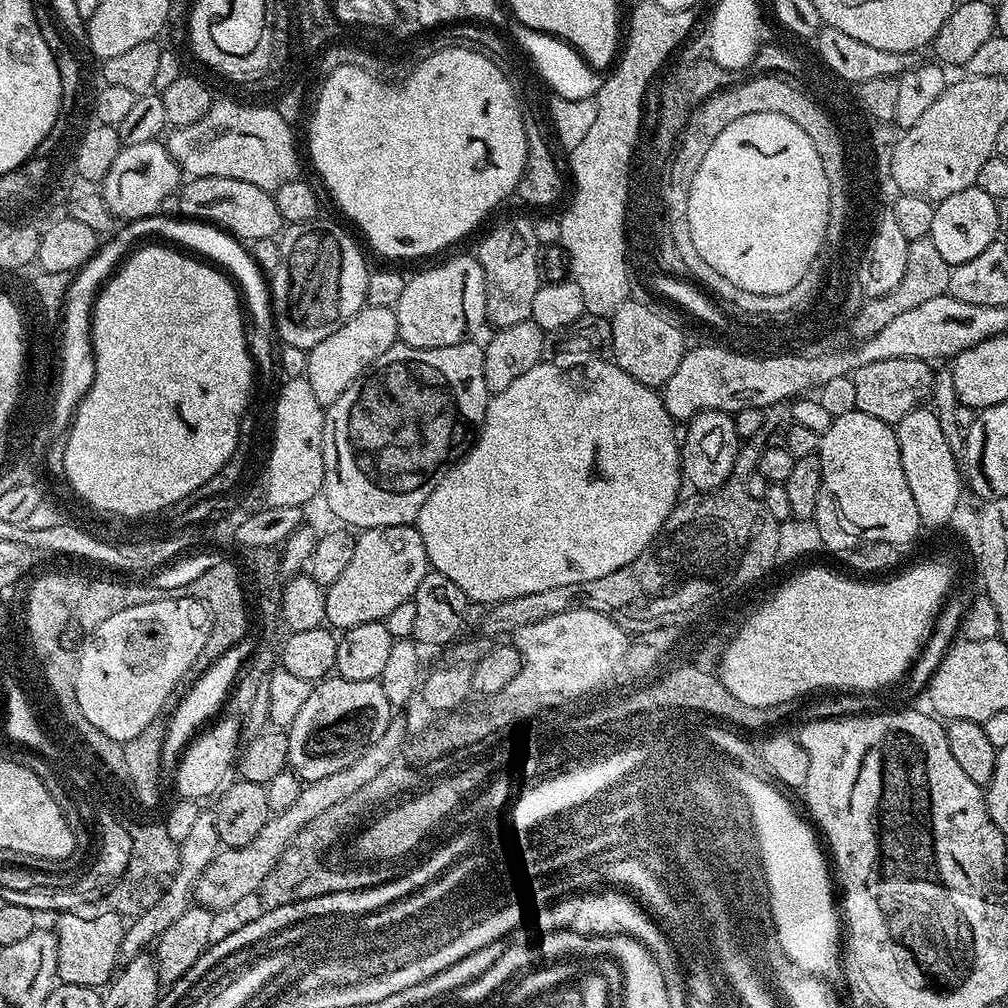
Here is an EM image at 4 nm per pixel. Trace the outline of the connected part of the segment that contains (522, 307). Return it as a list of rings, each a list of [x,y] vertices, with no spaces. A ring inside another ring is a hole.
[[[508,220],[498,225],[481,238],[474,255],[484,271],[487,323],[499,330],[532,319],[534,294],[542,283],[542,246],[534,234],[533,221]]]

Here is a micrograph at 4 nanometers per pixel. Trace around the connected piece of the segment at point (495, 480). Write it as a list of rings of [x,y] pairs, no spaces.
[[[608,358],[589,359],[581,363],[584,364],[581,368],[560,369],[558,365],[548,363],[535,364],[526,370],[526,374],[514,378],[506,390],[495,393],[489,399],[484,425],[480,427],[475,444],[444,475],[442,482],[434,486],[434,494],[426,498],[414,525],[422,534],[429,565],[435,571],[446,574],[446,578],[450,578],[458,590],[465,592],[473,605],[491,606],[506,598],[522,598],[522,594],[538,594],[542,590],[554,590],[554,586],[585,584],[605,574],[614,574],[614,570],[634,562],[638,554],[652,545],[682,496],[682,444],[678,439],[677,425],[666,410],[663,395],[657,389],[642,386],[638,378],[630,378],[626,370]]]

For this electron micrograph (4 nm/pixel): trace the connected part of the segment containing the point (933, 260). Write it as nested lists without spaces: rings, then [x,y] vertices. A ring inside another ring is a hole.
[[[931,238],[923,240],[909,240],[908,253],[906,254],[906,274],[902,274],[902,282],[894,286],[894,290],[885,296],[873,296],[865,299],[860,313],[852,320],[852,340],[859,342],[866,338],[872,338],[878,334],[878,330],[885,328],[898,314],[906,314],[906,310],[914,310],[914,306],[922,306],[922,302],[930,302],[930,298],[938,298],[948,291],[950,274],[952,269],[938,254]]]

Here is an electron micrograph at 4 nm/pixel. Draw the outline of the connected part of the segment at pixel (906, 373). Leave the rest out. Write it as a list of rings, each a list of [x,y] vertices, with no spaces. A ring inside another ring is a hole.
[[[886,358],[885,361],[870,362],[851,373],[856,411],[895,426],[931,397],[933,375],[933,365],[918,358]]]

